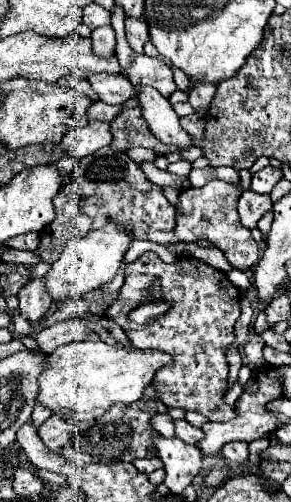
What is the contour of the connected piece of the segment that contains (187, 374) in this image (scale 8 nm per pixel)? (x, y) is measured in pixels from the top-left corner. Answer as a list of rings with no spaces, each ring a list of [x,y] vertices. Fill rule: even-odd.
[[[145,252],[135,262],[123,264],[123,268],[125,284],[119,290],[119,298],[109,306],[107,318],[127,332],[131,346],[139,350],[155,348],[171,354],[173,362],[155,374],[153,384],[159,400],[169,408],[201,412],[211,422],[231,420],[233,408],[223,402],[223,394],[229,374],[227,350],[235,344],[233,326],[239,318],[239,290],[229,282],[225,272],[193,256],[165,264],[155,252]],[[153,282],[161,282],[161,302],[171,304],[171,308],[153,322],[135,324],[129,312],[145,302],[145,294],[149,294]]]

